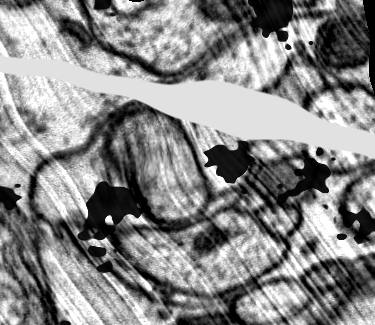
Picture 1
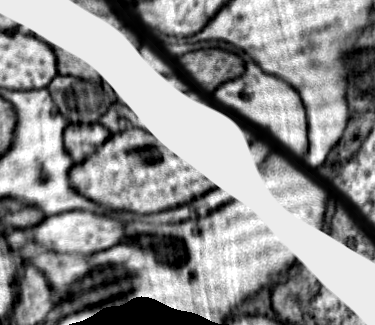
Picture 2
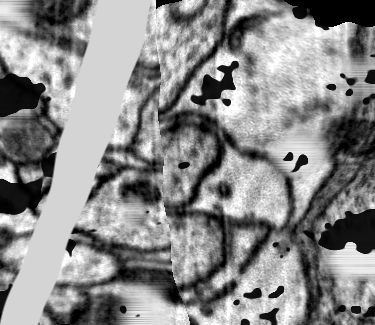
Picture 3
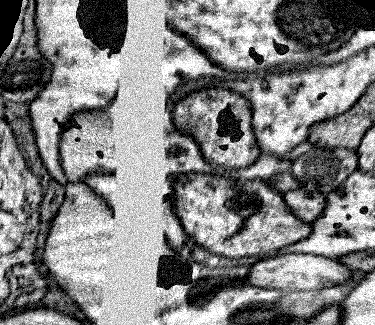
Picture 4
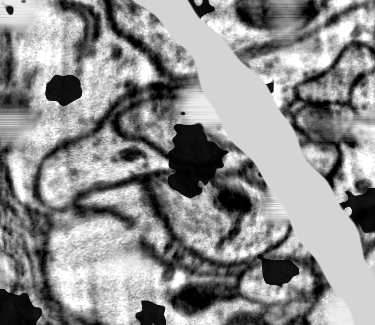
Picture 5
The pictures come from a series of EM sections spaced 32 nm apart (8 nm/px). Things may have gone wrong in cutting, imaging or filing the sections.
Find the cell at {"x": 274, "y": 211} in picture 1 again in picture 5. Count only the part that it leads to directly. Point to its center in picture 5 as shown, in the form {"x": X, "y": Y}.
{"x": 323, "y": 158}

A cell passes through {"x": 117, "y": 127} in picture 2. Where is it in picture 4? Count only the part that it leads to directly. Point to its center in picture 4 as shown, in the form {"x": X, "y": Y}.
{"x": 281, "y": 183}

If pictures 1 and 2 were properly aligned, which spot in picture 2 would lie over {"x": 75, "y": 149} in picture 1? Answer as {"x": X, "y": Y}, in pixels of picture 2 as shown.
{"x": 271, "y": 72}

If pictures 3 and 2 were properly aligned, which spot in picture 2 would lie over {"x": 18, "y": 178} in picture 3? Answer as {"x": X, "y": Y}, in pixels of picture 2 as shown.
{"x": 63, "y": 137}

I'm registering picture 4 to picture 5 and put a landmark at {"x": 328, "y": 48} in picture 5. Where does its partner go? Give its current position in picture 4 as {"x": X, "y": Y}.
{"x": 355, "y": 82}

